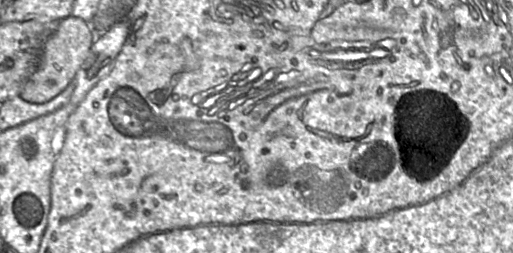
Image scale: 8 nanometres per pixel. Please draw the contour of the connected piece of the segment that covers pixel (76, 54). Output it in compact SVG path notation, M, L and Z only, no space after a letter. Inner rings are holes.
M68 16L59 21L56 31L46 41L35 72L24 84L19 96L30 103L46 103L61 93L74 79L96 38L91 25L81 18Z

